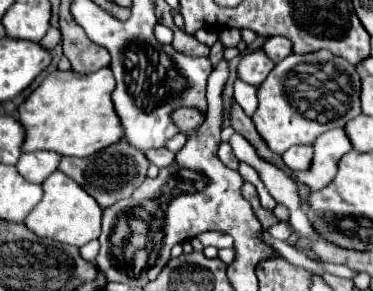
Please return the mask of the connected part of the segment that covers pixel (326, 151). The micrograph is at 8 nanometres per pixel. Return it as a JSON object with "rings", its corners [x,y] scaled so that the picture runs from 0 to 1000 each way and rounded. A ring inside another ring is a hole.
{"rings":[[[887,443],[845,485],[845,540],[834,581],[818,595],[786,595],[791,615],[834,649],[877,643],[903,601],[909,546],[941,519],[946,498],[925,457],[925,443]]]}

